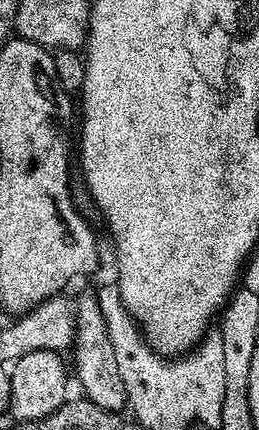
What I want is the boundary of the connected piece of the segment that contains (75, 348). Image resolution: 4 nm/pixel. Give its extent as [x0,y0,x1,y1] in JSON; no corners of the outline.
[70,294,125,412]

